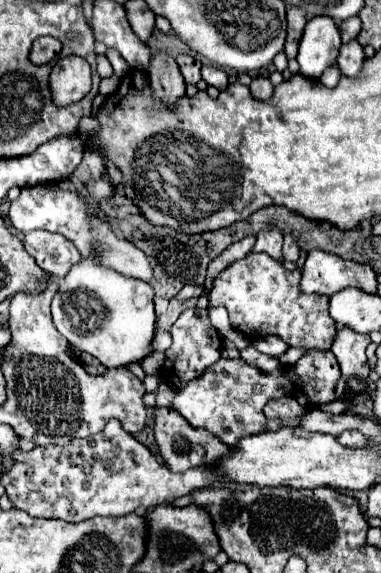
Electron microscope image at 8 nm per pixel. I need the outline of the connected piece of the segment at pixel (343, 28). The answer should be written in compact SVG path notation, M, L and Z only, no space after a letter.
M352 16L352 18L344 20L344 22L340 22L340 32L342 32L342 42L344 42L344 44L350 42L350 40L354 40L354 38L358 36L360 24L362 24L362 22L360 22L358 16Z

